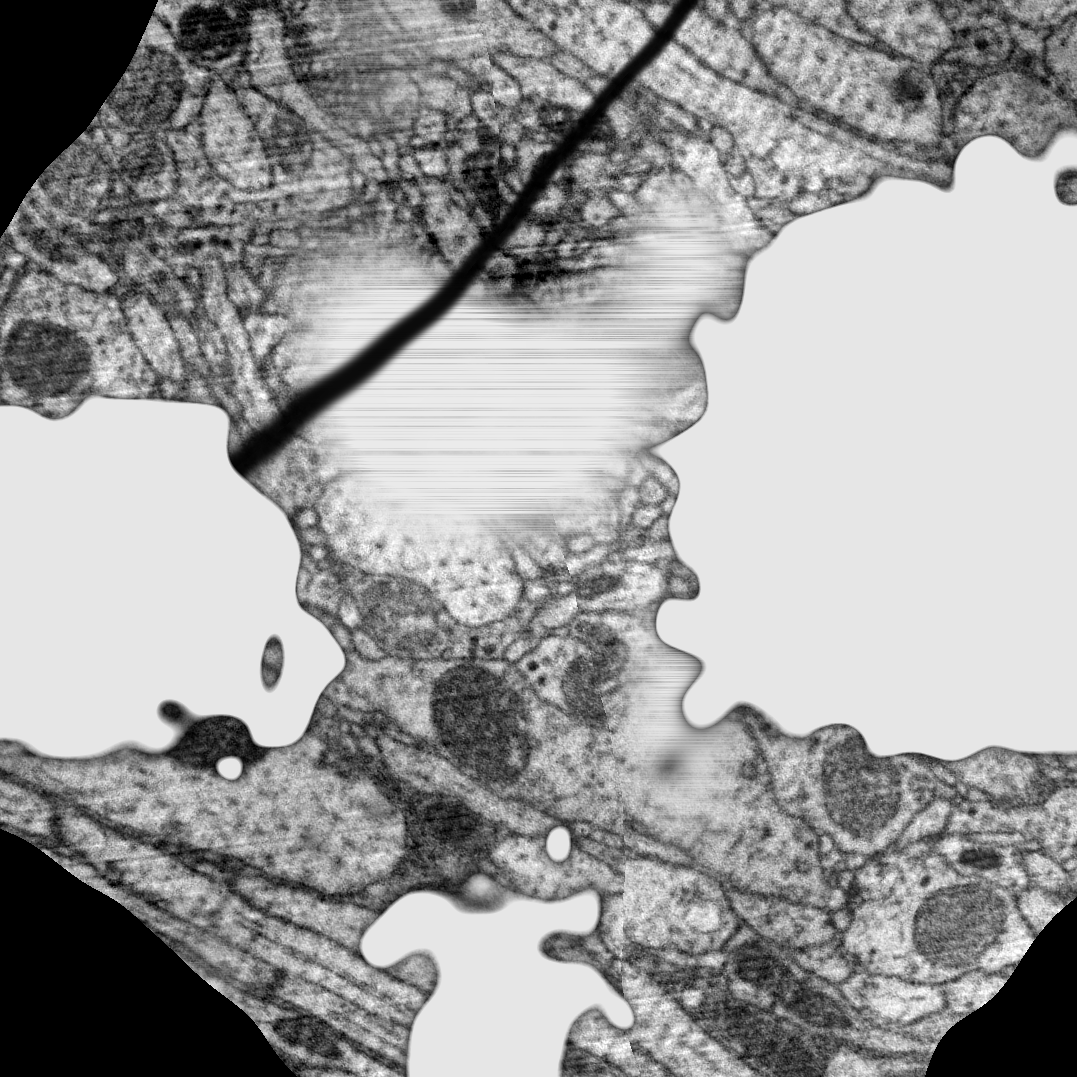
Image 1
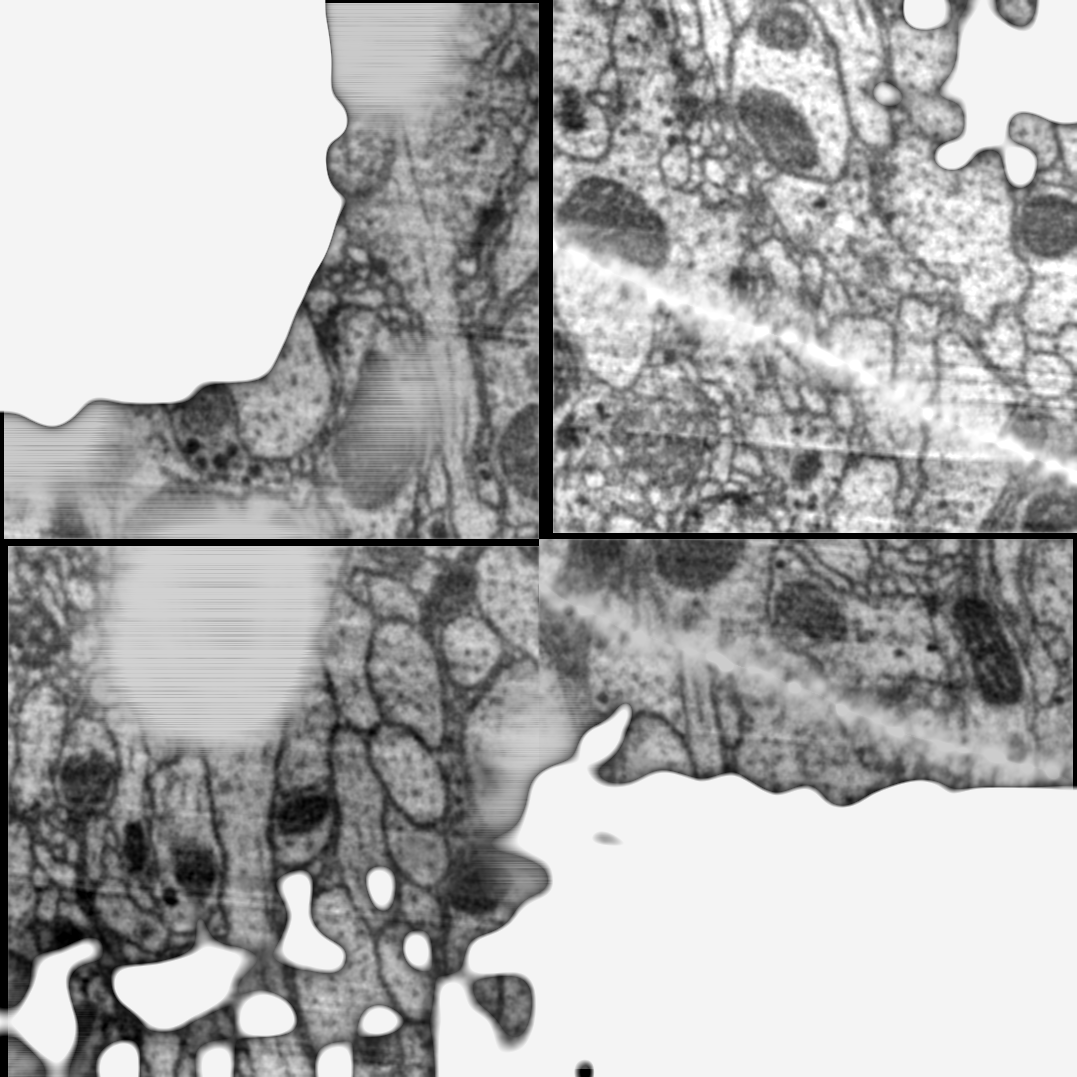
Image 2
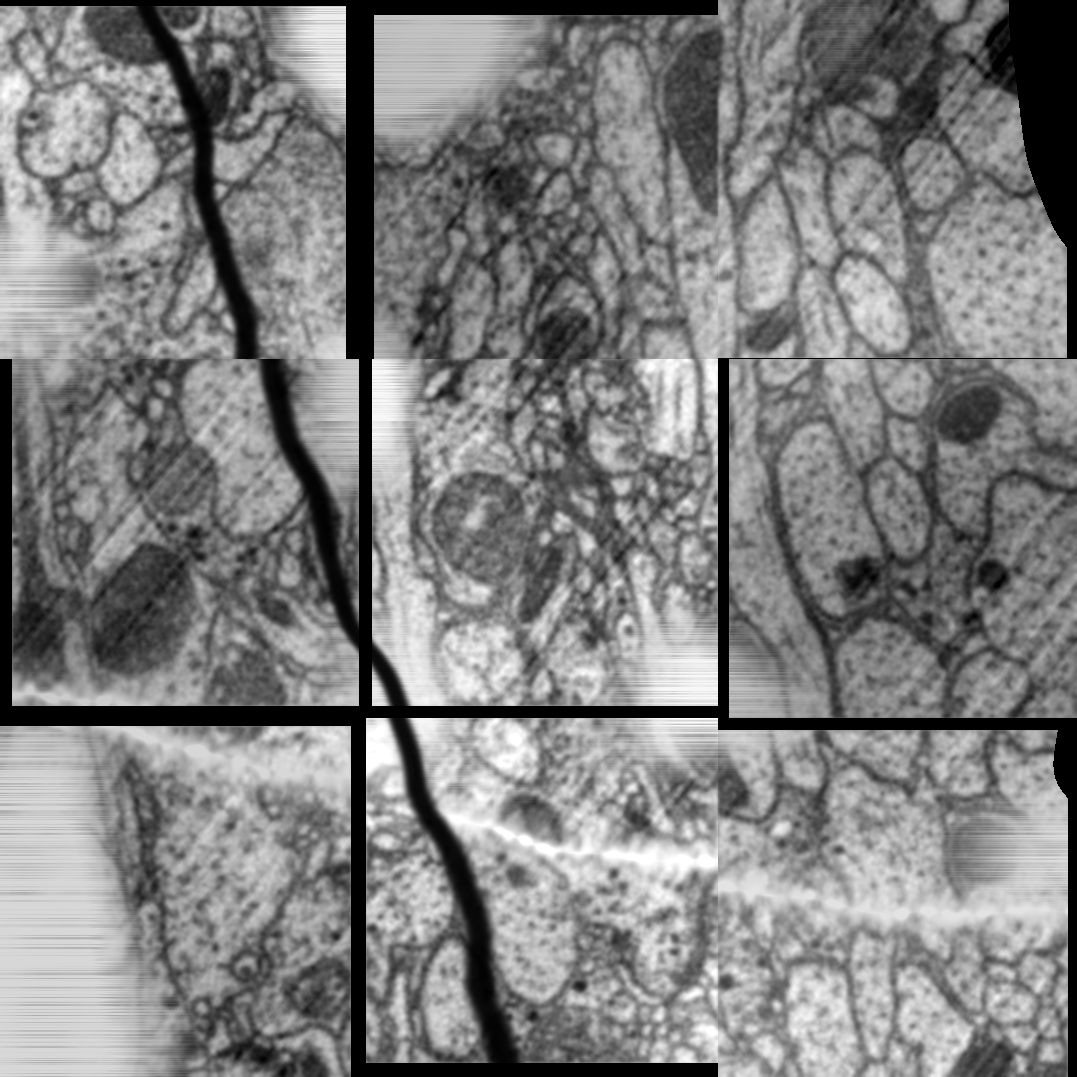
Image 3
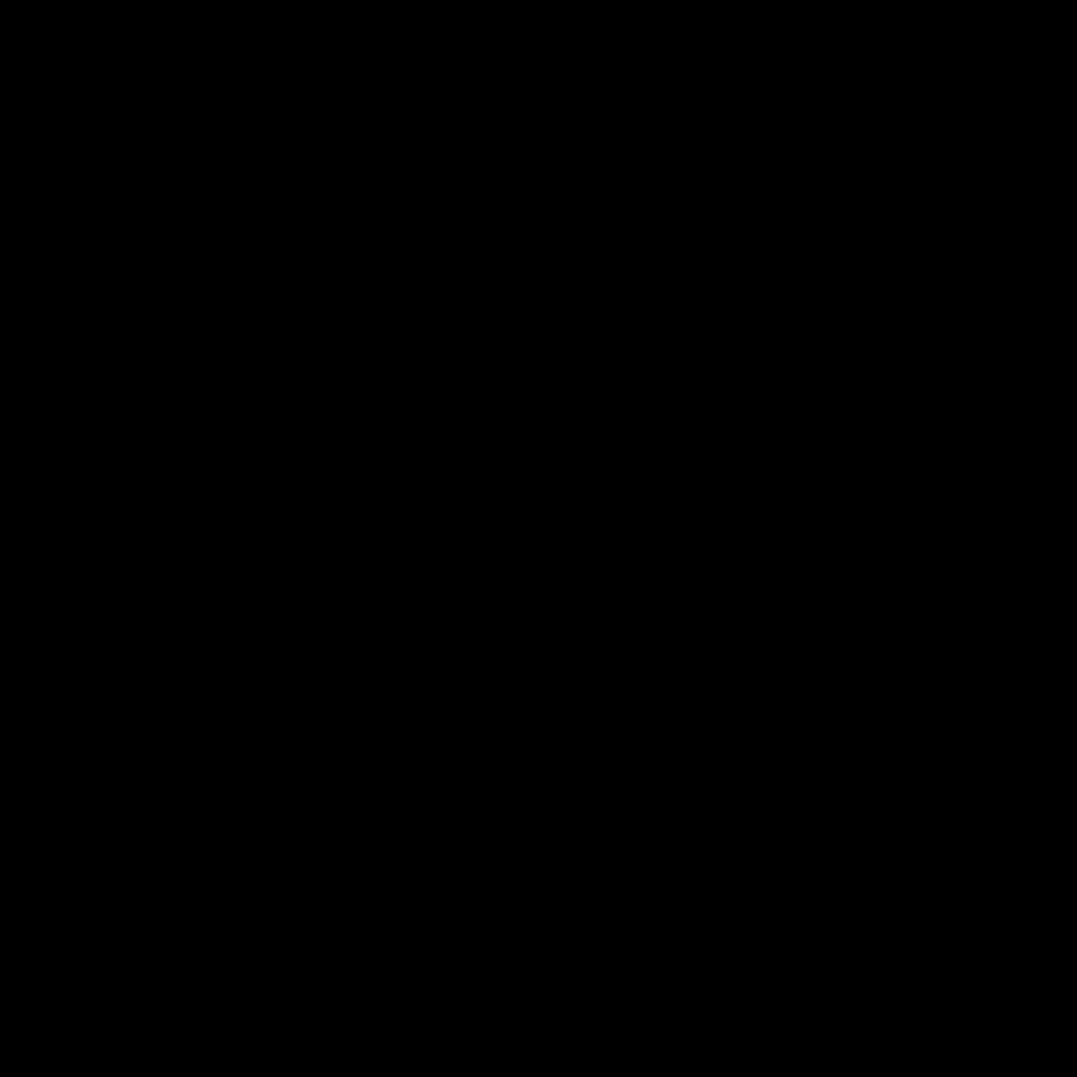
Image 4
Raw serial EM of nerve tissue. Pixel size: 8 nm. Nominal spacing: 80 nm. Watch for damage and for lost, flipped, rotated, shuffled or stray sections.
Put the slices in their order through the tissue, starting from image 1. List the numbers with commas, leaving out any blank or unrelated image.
1, 3, 2

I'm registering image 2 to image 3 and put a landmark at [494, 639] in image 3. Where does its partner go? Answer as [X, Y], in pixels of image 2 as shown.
[564, 22]

